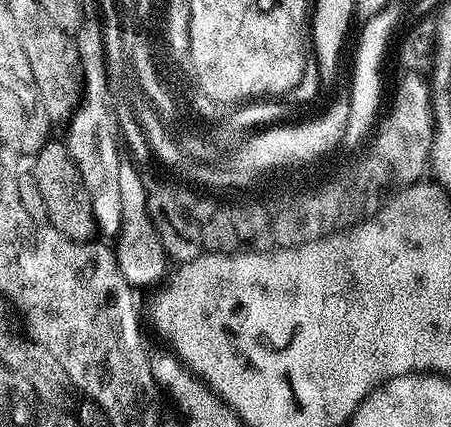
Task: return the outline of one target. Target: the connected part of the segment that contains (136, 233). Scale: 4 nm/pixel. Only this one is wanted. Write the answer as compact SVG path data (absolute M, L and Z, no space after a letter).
M126 160L119 161L118 180L120 184L120 216L122 223L118 228L116 241L118 246L113 247L116 260L120 264L120 272L124 272L124 280L128 280L131 286L141 288L157 278L163 279L168 272L168 259L164 248L160 244L160 236L156 236L156 228L148 216L147 183L142 183L138 170L132 163Z

